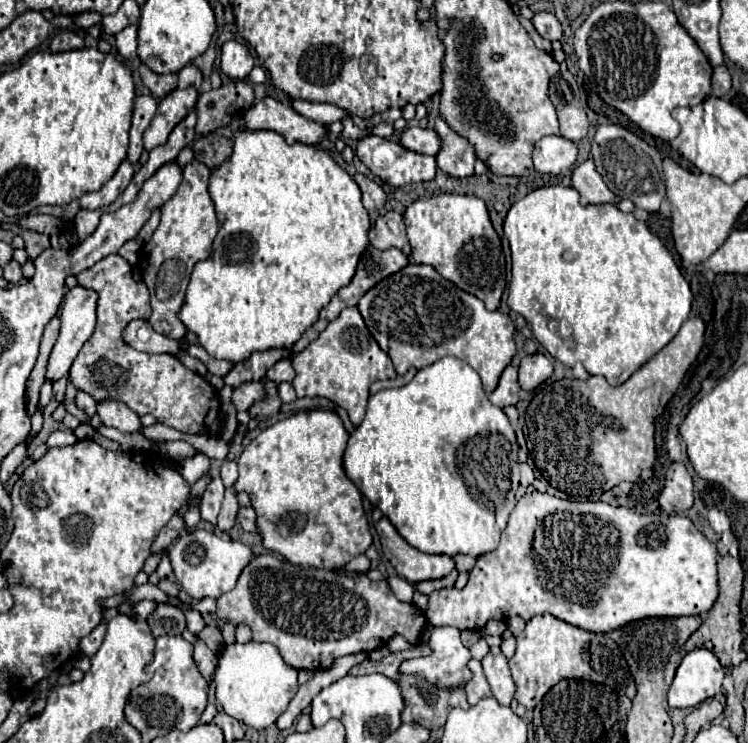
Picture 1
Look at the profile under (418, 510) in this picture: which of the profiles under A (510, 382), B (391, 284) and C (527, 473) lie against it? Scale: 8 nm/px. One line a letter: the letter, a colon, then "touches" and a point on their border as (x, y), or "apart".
A: touches (492, 403)
B: touches (462, 360)
C: touches (519, 481)

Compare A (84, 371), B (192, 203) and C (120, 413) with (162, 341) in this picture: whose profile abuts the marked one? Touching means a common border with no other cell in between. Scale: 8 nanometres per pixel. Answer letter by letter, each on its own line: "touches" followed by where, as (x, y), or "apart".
A: touches (135, 348)
B: touches (152, 327)
C: apart

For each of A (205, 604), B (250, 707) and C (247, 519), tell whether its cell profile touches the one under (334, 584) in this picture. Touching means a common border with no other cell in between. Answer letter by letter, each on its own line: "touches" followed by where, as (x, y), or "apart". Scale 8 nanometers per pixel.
A: touches (216, 606)
B: touches (278, 652)
C: apart

